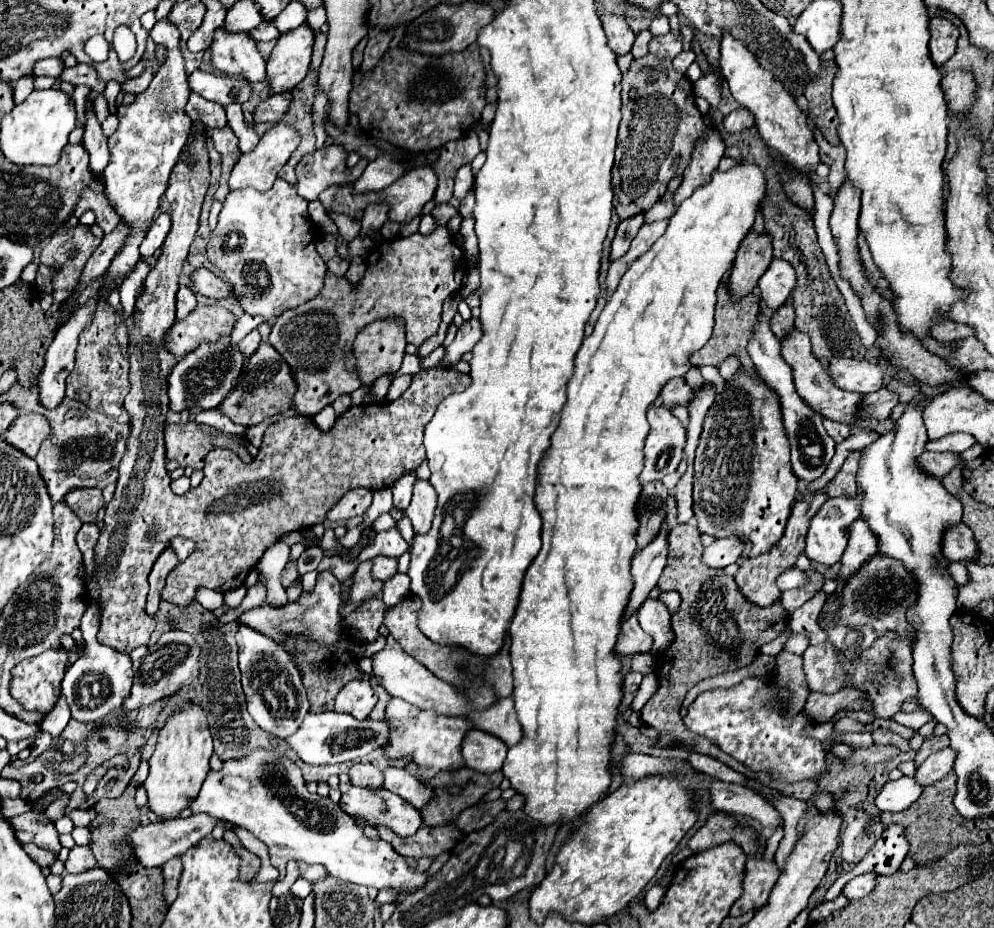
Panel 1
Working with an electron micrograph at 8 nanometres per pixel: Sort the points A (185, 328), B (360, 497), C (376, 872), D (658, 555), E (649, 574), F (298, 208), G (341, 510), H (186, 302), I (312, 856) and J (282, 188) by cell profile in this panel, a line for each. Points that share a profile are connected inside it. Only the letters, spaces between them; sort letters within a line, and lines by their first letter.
A
B G
C I
D E
F J
H

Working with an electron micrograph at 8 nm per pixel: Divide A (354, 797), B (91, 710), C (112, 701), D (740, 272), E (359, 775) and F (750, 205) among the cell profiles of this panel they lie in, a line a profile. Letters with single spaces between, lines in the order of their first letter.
A
B C
D
E
F

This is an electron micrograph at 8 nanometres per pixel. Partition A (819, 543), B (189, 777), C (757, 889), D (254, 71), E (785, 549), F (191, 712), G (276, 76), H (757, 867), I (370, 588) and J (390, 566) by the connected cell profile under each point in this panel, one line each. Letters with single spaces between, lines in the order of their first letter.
A
B F
C H
D
E
G
I
J

